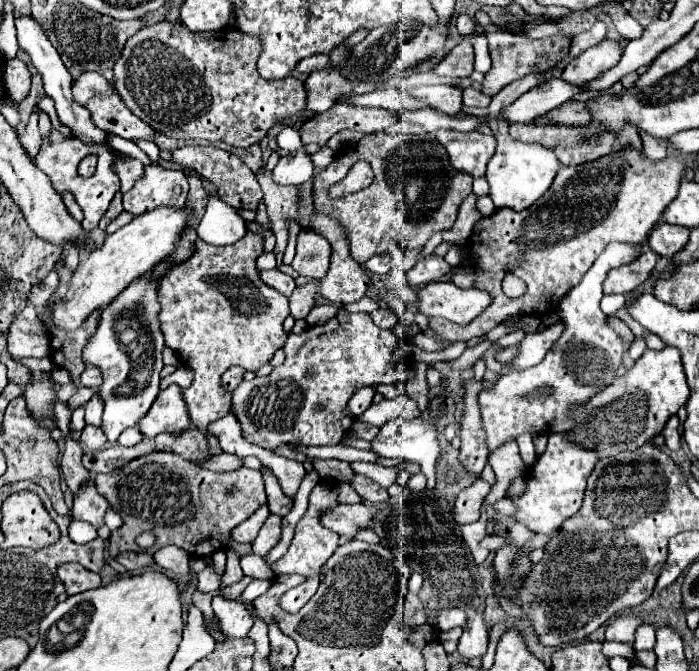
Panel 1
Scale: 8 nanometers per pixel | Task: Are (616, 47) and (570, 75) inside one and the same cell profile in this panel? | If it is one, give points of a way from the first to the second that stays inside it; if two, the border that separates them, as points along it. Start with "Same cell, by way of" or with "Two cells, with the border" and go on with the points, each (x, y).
Same cell, by way of (587, 70)

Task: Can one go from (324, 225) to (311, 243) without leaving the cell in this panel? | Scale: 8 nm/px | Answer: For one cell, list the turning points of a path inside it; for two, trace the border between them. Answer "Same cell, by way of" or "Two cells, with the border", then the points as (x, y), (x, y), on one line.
Two cells, with the border (309, 229), (323, 236), (331, 243), (332, 247), (331, 266), (327, 274), (324, 277), (314, 279)

